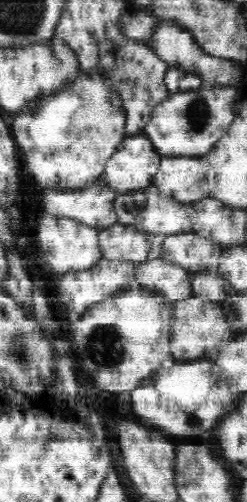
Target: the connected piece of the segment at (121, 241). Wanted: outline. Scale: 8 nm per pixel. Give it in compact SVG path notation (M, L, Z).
M112 224L99 232L103 258L139 263L160 259L164 234L150 234L130 225Z

